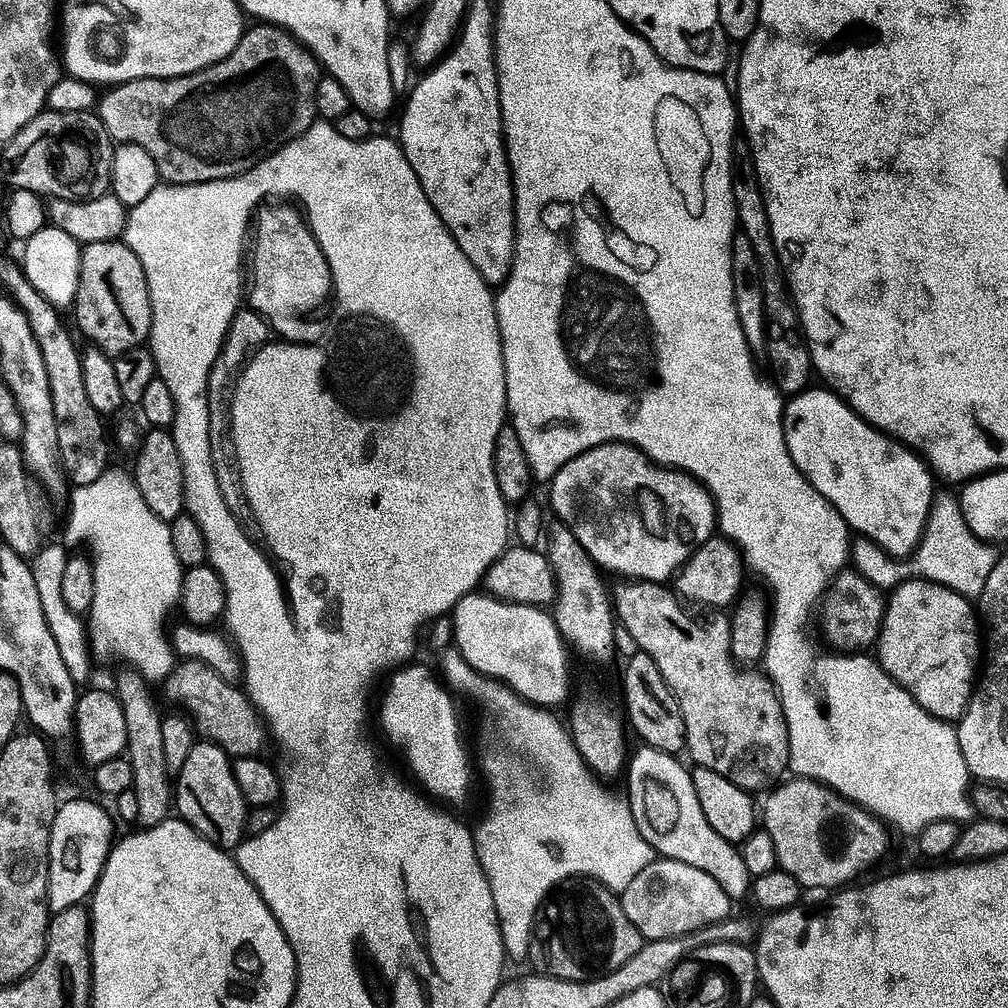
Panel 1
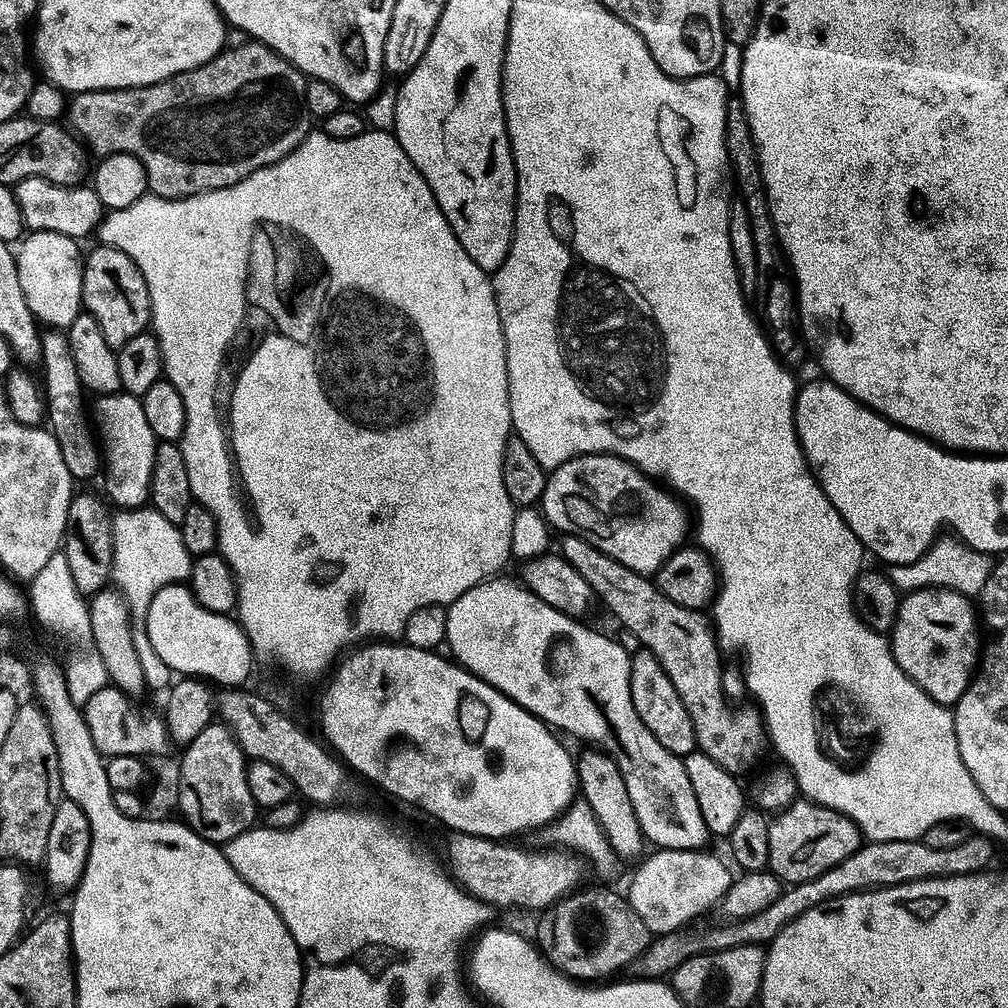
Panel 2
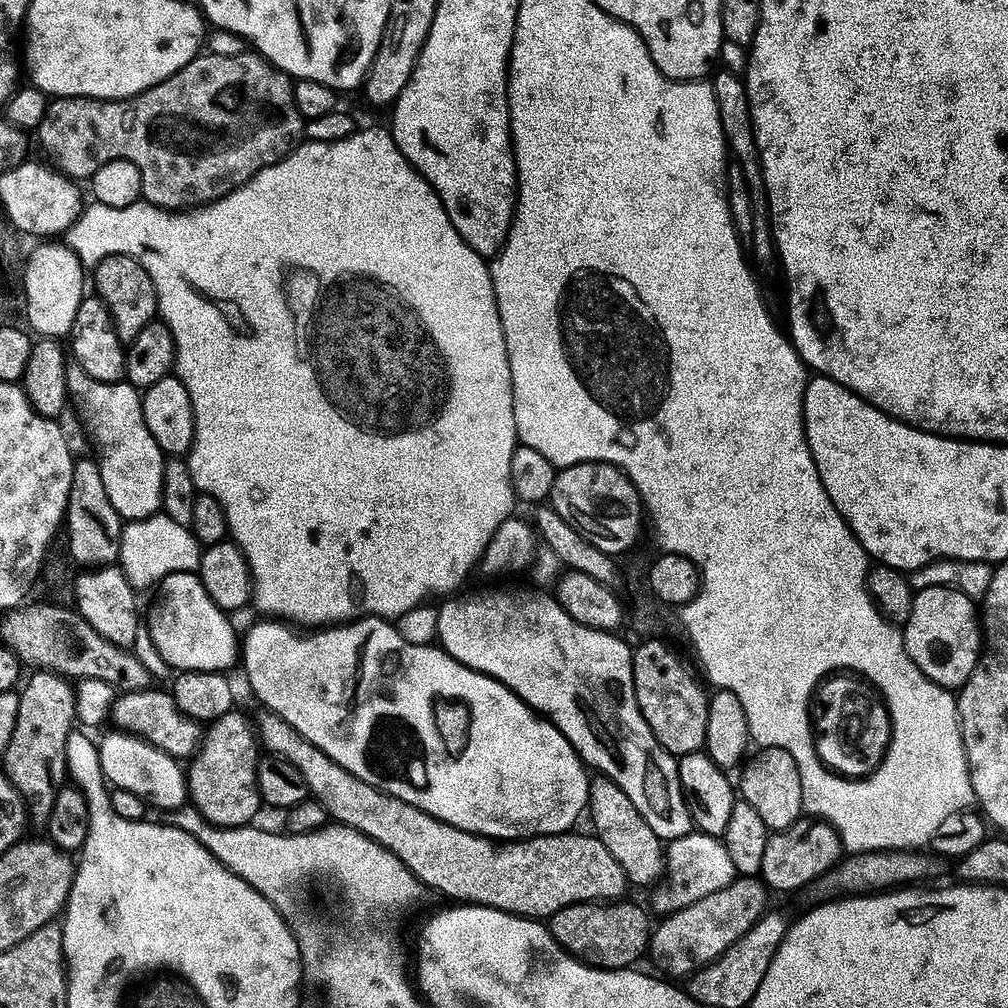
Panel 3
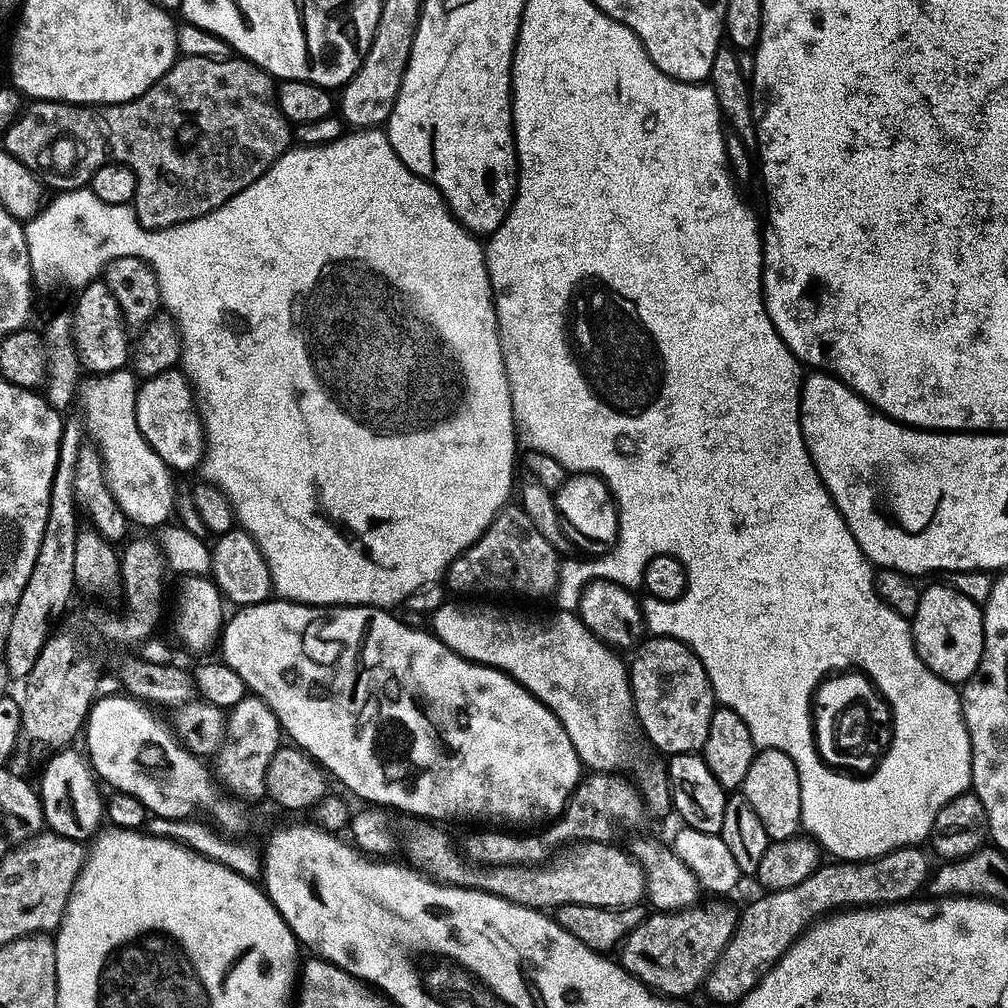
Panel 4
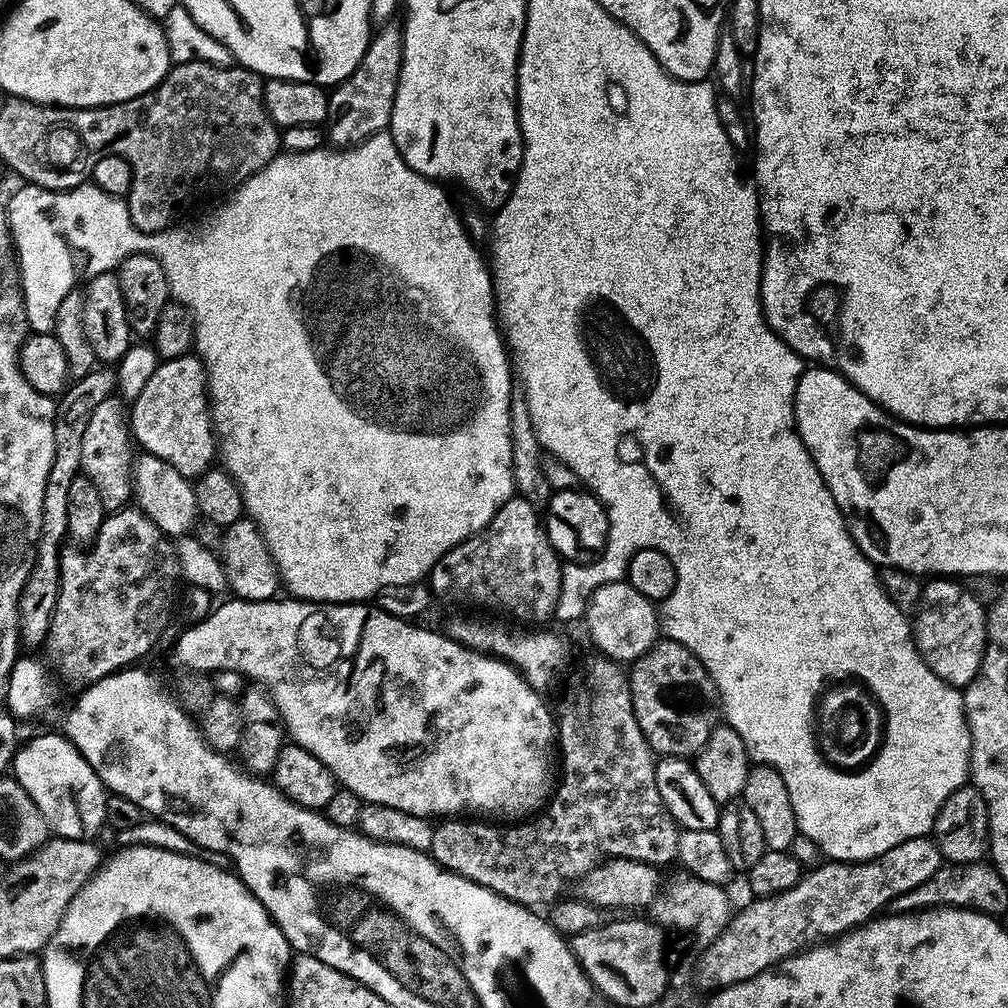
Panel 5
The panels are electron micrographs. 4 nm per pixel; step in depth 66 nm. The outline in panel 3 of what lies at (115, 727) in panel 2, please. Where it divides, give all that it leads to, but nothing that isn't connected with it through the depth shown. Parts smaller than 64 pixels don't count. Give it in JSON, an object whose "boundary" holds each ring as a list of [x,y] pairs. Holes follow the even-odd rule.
{"boundary":[[[171,691],[156,692],[125,692],[117,695],[112,704],[110,720],[117,729],[123,730],[133,736],[147,740],[167,756],[181,762],[191,761],[192,757],[200,751],[202,743],[202,728],[195,720],[191,720],[176,704],[176,698]]]}

